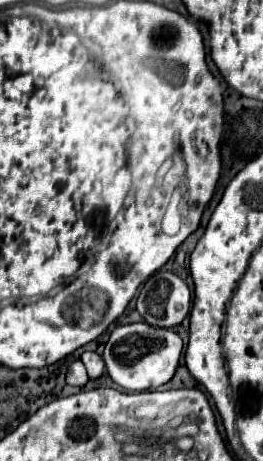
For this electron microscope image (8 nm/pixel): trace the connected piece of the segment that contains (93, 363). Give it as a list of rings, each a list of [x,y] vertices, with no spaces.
[[[82,353],[82,363],[86,365],[86,371],[88,371],[88,377],[90,379],[98,379],[102,373],[104,373],[104,359],[98,355],[98,353]]]

